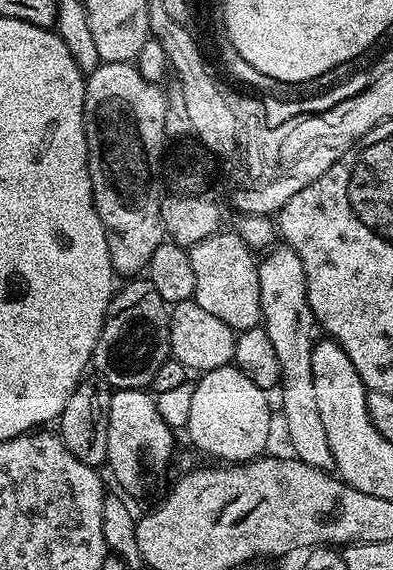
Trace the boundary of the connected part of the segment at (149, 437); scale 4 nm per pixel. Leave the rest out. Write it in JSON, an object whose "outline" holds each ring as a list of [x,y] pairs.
{"outline":[[[114,390],[110,395],[105,465],[110,466],[115,480],[127,495],[146,494],[156,489],[174,458],[175,431],[164,424],[164,416],[160,416],[154,399],[155,395],[146,390]]]}

